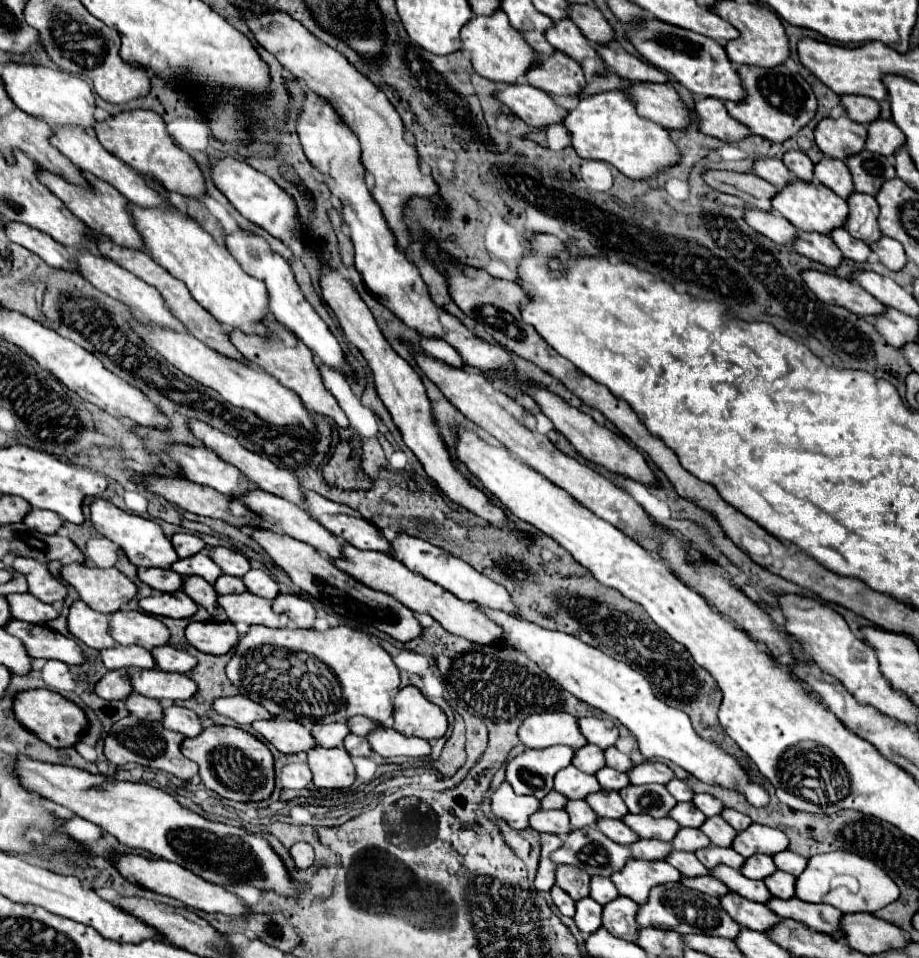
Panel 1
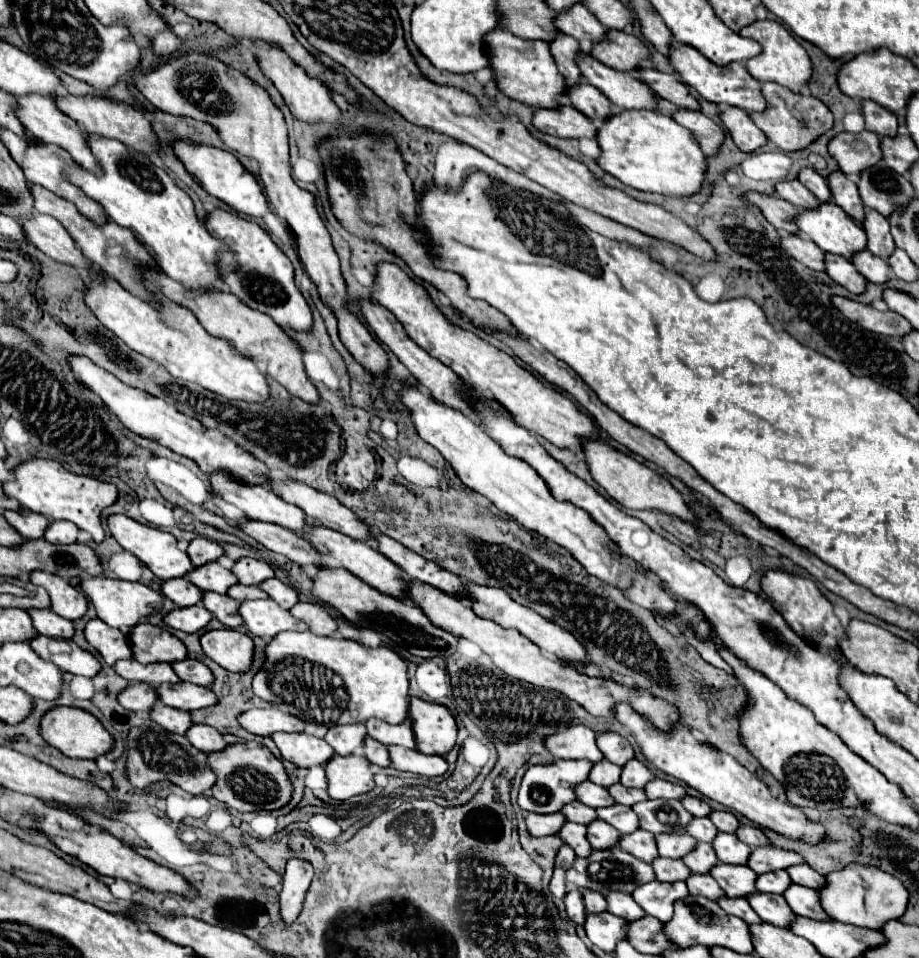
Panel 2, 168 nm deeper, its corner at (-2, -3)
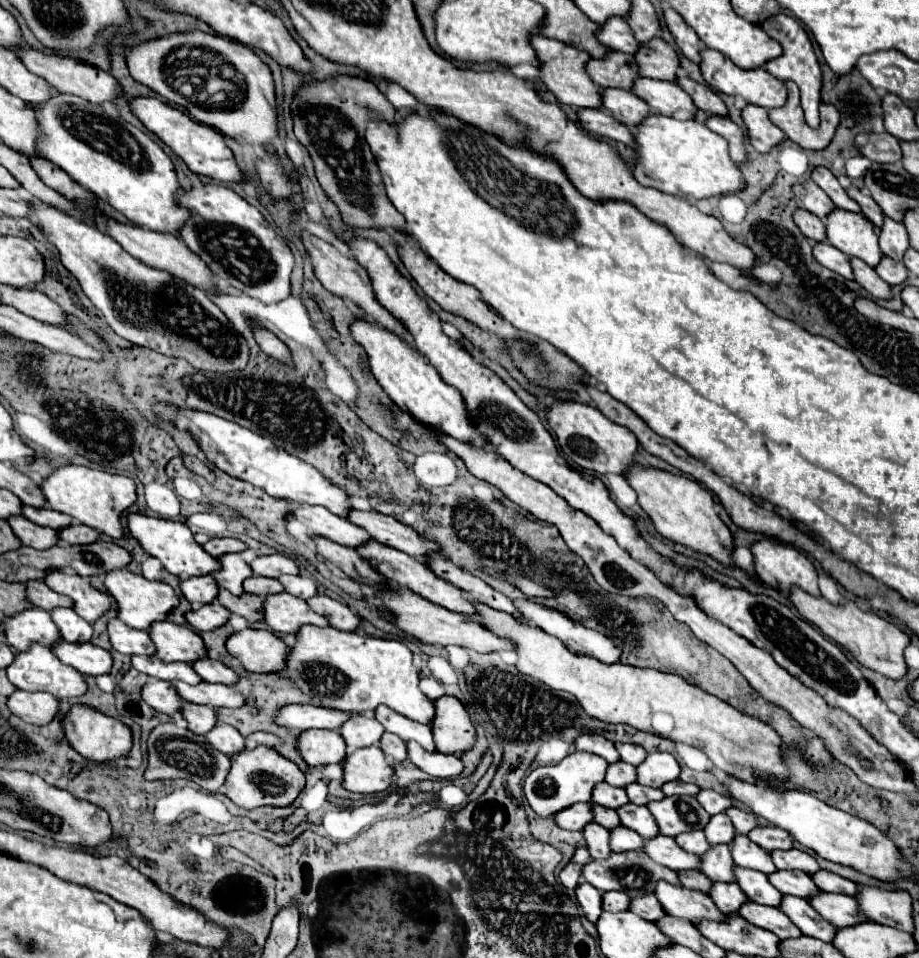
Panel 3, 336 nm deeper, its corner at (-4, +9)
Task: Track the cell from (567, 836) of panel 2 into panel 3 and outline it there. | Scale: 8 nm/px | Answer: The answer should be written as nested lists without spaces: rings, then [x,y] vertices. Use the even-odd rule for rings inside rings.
[[[591,822],[583,830],[583,836],[587,840],[587,848],[589,848],[589,852],[591,852],[593,858],[607,858],[607,854],[611,852],[611,846],[609,846],[609,830],[607,828]]]

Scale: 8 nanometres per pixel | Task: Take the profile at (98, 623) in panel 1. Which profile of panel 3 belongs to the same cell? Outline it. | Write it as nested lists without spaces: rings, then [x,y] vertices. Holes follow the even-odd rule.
[[[119,618],[109,622],[109,638],[111,644],[117,652],[121,654],[143,654],[143,656],[153,656],[155,654],[155,646],[149,638],[147,632],[129,628],[127,624],[123,624]]]

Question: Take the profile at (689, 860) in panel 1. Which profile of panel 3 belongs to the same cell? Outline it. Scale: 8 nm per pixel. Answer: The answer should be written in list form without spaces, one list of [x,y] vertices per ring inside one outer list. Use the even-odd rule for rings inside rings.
[[[713,882],[711,898],[717,904],[717,908],[725,914],[735,914],[739,912],[739,906],[743,906],[743,902],[749,902],[747,894],[743,894],[743,890],[737,884],[723,882]]]

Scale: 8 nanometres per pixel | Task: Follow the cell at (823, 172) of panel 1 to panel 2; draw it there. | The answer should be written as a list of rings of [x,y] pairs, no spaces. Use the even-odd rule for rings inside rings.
[[[831,172],[827,176],[827,186],[833,194],[833,200],[855,220],[863,222],[863,216],[865,216],[865,206],[859,198],[859,192],[857,192],[857,184],[851,182],[843,172]]]

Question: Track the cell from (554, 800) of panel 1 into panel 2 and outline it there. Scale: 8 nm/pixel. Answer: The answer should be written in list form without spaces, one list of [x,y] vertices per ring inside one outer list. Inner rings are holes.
[[[569,802],[569,804],[565,804],[561,808],[561,814],[565,814],[567,820],[577,822],[577,824],[589,824],[589,822],[593,822],[597,818],[595,810],[589,808],[589,806],[585,806],[585,804],[581,804],[581,802]]]

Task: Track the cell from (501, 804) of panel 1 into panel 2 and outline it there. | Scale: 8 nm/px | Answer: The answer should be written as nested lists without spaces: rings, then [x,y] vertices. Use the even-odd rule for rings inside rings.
[[[557,812],[557,814],[525,814],[525,826],[531,836],[557,834],[563,822],[565,822],[565,816],[561,812]]]

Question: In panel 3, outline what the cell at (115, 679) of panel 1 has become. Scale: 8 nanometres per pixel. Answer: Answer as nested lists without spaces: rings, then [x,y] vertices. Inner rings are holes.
[[[149,680],[147,686],[143,686],[143,700],[163,714],[179,714],[183,708],[183,700],[179,698],[175,686],[171,682],[163,680]]]

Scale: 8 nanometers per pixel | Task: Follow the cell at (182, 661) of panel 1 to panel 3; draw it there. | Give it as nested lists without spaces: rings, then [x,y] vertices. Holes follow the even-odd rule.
[[[203,658],[199,662],[193,662],[193,668],[205,682],[215,682],[225,686],[233,686],[235,682],[239,682],[239,676],[219,660]]]

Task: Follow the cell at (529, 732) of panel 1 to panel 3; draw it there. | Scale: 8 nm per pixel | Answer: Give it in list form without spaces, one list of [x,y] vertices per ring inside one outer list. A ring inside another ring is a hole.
[[[583,734],[575,740],[575,746],[577,746],[577,750],[591,752],[591,754],[597,754],[597,756],[605,758],[609,764],[615,764],[615,762],[621,760],[615,744],[609,742],[603,736],[599,736],[599,734]]]

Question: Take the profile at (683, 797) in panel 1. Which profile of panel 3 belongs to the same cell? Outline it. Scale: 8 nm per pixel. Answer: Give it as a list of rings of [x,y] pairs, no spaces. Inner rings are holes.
[[[701,790],[699,796],[697,796],[697,800],[699,800],[699,804],[701,804],[711,816],[721,814],[721,812],[727,812],[727,808],[733,808],[733,806],[735,806],[733,800],[731,800],[731,796],[719,794],[719,792],[715,792],[715,790]]]

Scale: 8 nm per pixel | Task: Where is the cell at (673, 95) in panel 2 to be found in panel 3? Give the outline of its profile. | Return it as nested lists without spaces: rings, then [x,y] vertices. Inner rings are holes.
[[[685,76],[677,78],[677,84],[693,98],[693,102],[695,102],[703,112],[707,112],[707,114],[711,114],[711,116],[725,116],[725,118],[727,118],[727,106],[725,106],[725,102],[723,102],[709,86],[697,84],[695,80],[685,78]]]

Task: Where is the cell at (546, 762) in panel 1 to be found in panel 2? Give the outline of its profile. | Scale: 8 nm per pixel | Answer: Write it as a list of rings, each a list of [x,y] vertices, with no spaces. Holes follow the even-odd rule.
[[[555,760],[551,764],[533,764],[527,768],[521,788],[519,788],[519,806],[525,812],[539,812],[539,814],[551,814],[559,812],[563,804],[575,800],[573,786],[587,780],[587,774],[591,770],[593,762],[585,760]]]

